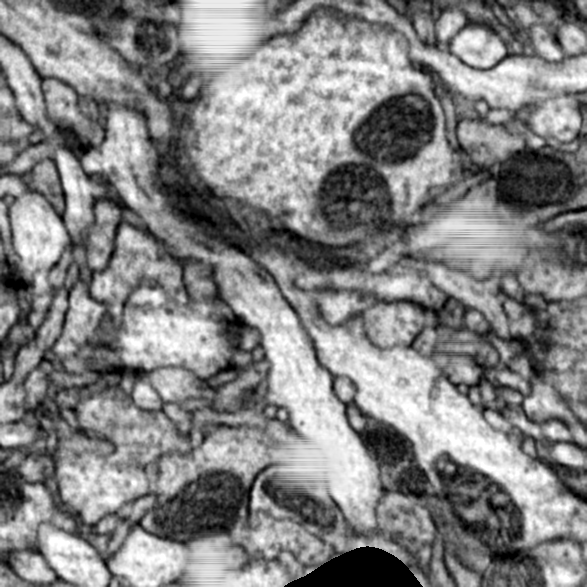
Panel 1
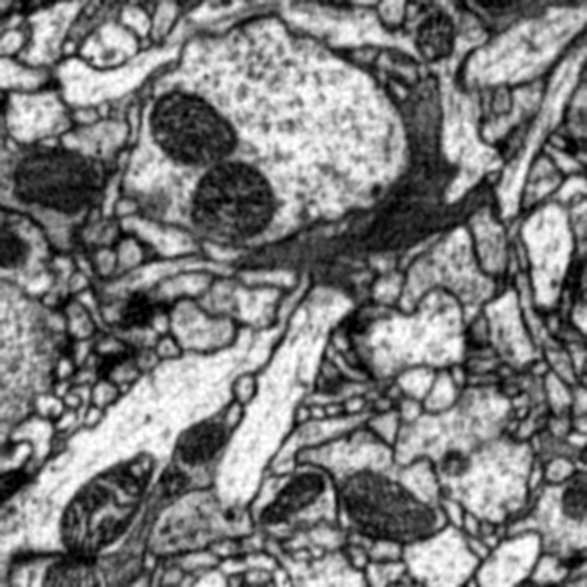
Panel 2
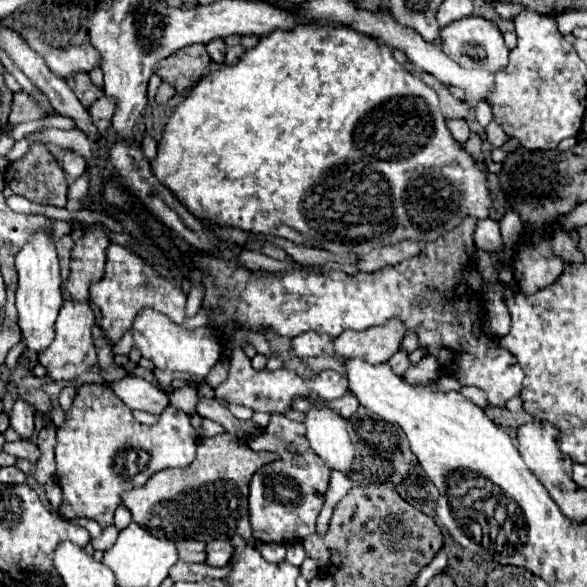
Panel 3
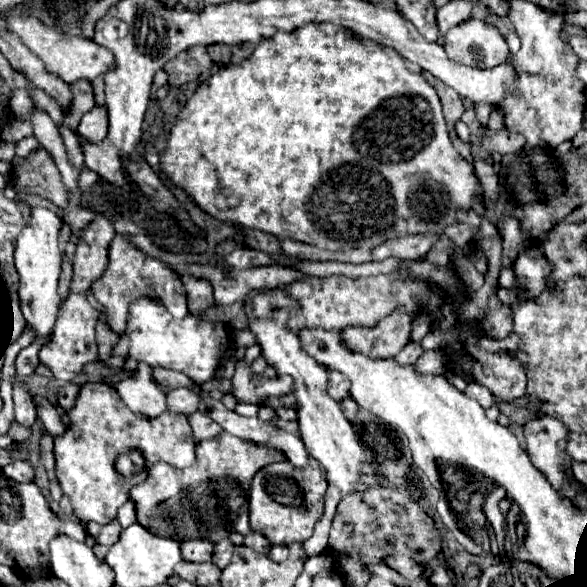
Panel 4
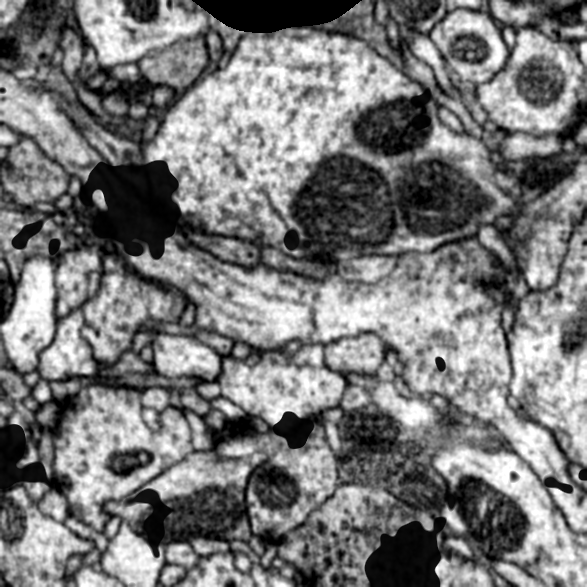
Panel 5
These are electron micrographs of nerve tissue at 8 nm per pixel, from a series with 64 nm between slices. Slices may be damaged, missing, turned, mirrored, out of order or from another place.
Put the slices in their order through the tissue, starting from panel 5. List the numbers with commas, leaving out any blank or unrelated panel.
5, 3, 4, 2, 1

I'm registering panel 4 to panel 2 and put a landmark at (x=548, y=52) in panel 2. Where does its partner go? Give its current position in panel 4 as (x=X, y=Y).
(x=38, y=52)

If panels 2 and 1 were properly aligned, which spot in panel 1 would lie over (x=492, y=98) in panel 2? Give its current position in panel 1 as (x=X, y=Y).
(x=94, y=98)

